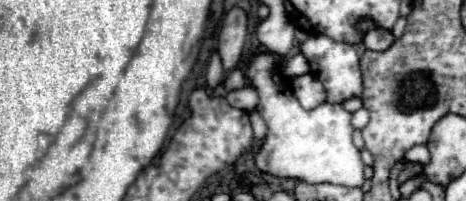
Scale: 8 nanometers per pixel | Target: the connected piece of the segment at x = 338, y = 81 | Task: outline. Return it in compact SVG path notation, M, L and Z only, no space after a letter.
M314 34L314 36L308 36L308 40L300 44L300 50L308 58L310 72L318 76L318 80L324 84L330 104L336 104L336 102L342 102L354 96L356 98L362 96L362 74L360 74L358 54L352 44L336 42L336 40L330 40L328 36Z

